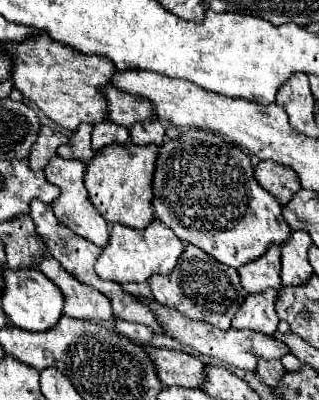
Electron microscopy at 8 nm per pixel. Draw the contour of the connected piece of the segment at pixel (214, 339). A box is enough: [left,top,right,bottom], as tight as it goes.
[149,301,289,371]

